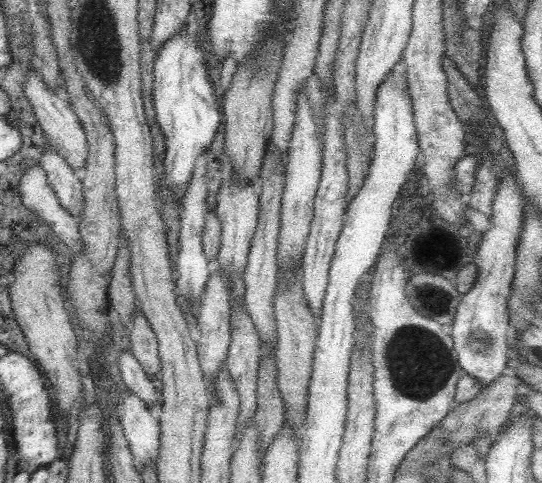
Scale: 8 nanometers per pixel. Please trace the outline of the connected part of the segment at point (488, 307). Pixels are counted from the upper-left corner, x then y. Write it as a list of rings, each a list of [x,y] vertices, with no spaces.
[[[501,170],[498,186],[490,205],[489,225],[475,250],[472,264],[476,267],[473,285],[461,296],[451,325],[446,332],[452,339],[457,366],[462,374],[477,380],[481,390],[499,375],[506,373],[510,341],[516,334],[506,314],[506,301],[512,289],[518,237],[522,232],[523,201],[519,200],[511,170]]]

